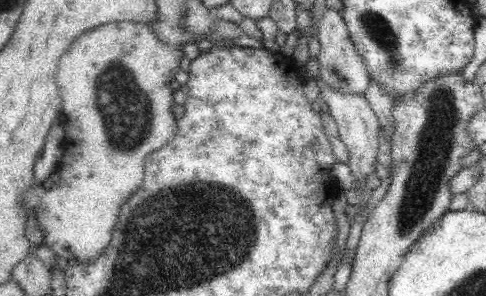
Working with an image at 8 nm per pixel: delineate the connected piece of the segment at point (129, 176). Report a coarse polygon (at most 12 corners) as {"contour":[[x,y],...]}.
{"contour":[[103,24],[59,59],[58,181],[27,186],[59,258],[92,263],[176,136],[181,44]]}

